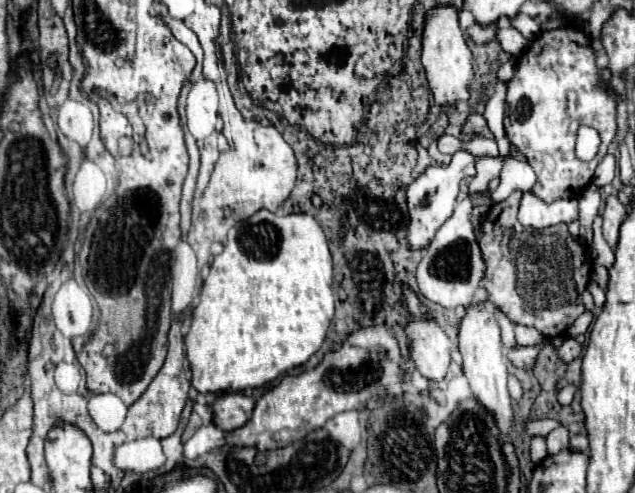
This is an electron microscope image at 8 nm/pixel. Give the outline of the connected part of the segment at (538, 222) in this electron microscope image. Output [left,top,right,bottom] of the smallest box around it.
[519,193,579,229]

